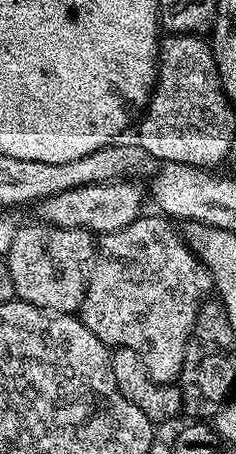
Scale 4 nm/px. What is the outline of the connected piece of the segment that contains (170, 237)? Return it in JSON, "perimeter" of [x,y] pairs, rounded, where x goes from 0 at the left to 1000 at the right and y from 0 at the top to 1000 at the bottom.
{"perimeter":[[[648,471],[589,478],[559,496],[411,529],[407,568],[364,626],[339,700],[453,764],[538,764],[593,778],[593,795],[610,795],[665,844],[737,844],[767,828],[780,778],[822,729],[839,681],[886,652],[873,648],[894,648],[907,612],[771,524],[758,502],[716,480]]]}

